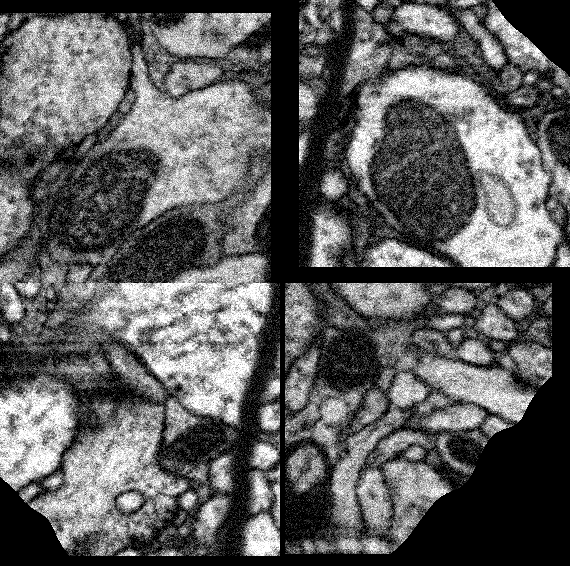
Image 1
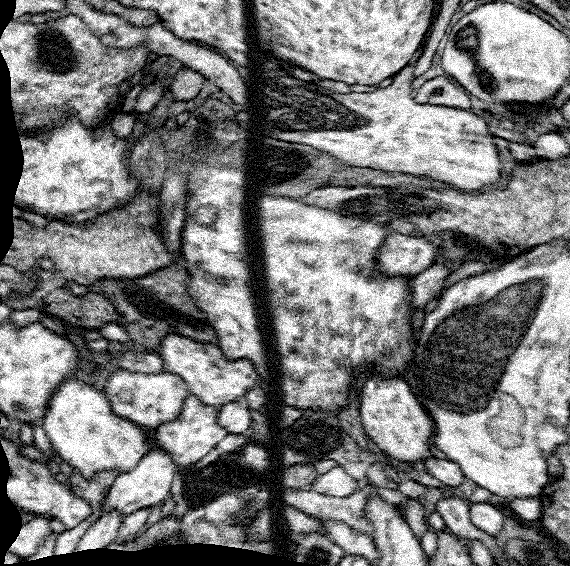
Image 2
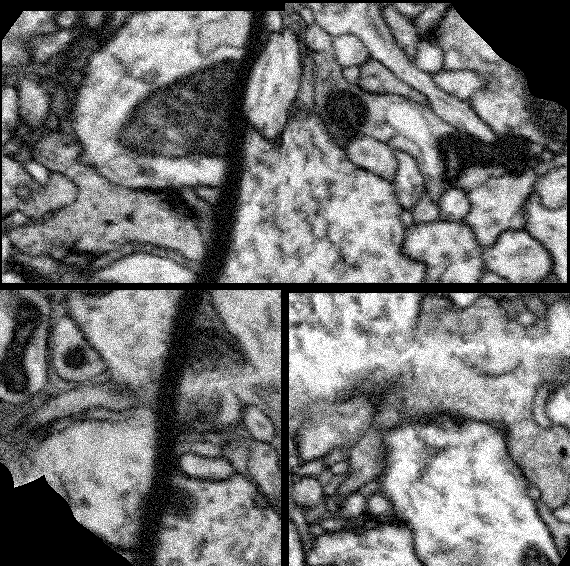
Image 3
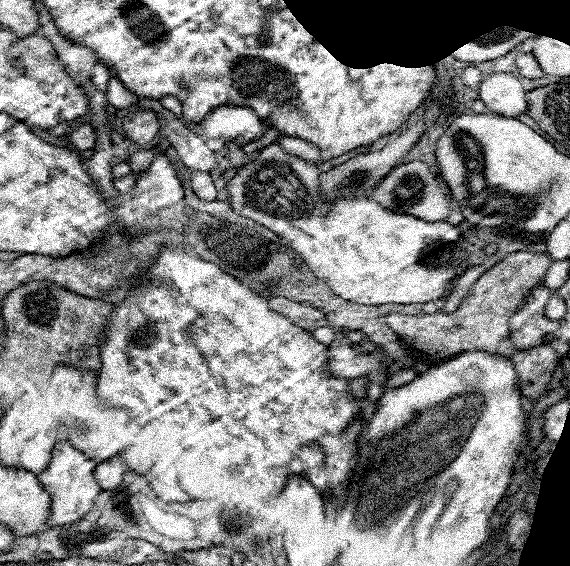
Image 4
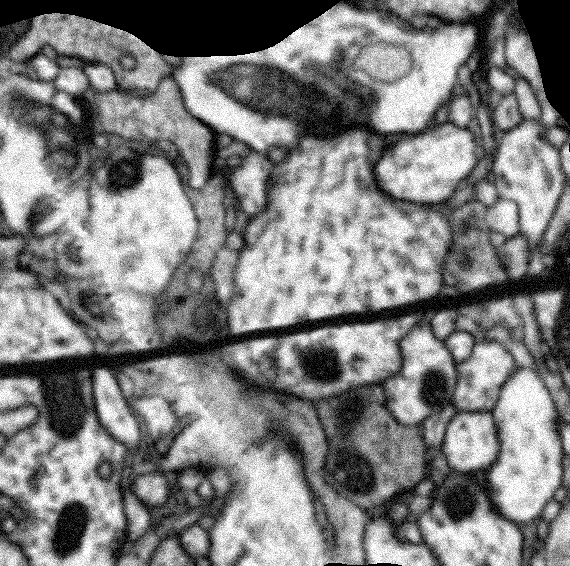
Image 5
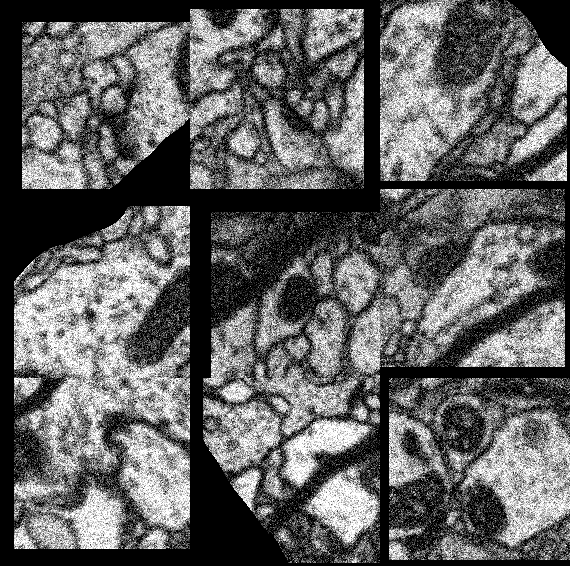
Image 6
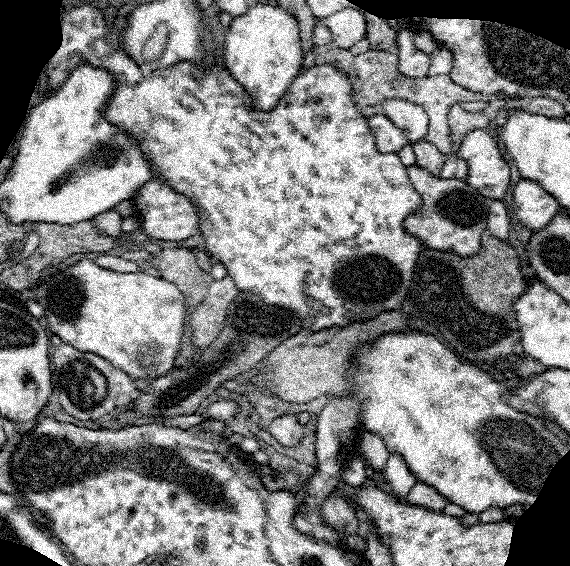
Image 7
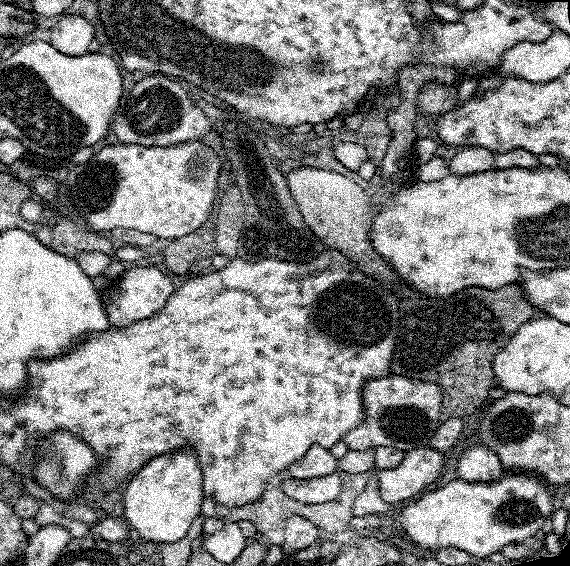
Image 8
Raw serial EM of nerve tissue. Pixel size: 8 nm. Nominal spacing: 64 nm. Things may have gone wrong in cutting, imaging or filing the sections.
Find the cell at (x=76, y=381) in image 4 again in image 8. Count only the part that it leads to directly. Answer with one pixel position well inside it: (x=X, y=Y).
(x=401, y=413)

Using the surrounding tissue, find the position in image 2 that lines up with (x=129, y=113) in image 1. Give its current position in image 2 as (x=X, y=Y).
(x=374, y=88)

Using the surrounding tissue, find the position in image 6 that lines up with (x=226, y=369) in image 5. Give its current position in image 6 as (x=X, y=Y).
(x=494, y=203)

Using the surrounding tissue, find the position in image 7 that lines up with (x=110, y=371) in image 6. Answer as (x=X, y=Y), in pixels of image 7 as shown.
(x=132, y=454)

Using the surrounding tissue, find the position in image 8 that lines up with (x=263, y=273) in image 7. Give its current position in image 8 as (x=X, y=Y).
(x=255, y=279)

